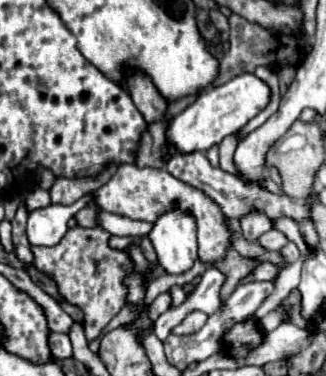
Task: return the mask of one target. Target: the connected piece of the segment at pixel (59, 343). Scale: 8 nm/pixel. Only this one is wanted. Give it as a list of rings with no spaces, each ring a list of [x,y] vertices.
[[[48,333],[48,347],[52,351],[52,357],[54,359],[66,359],[72,355],[72,345],[70,345],[70,339],[62,333]]]

